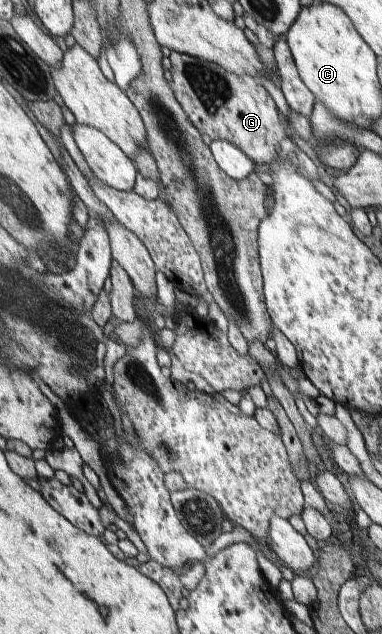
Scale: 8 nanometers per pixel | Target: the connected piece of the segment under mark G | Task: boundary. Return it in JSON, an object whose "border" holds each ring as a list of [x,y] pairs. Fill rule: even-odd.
{"border":[[[172,51],[169,58],[172,68],[168,72],[175,96],[183,106],[185,113],[188,114],[189,121],[203,135],[207,135],[212,141],[221,140],[237,146],[248,154],[255,164],[270,164],[278,159],[279,145],[287,137],[287,133],[283,129],[283,121],[279,117],[277,105],[263,84],[259,85],[255,79],[251,79],[251,76],[231,73],[212,61],[196,58],[189,54]]]}

